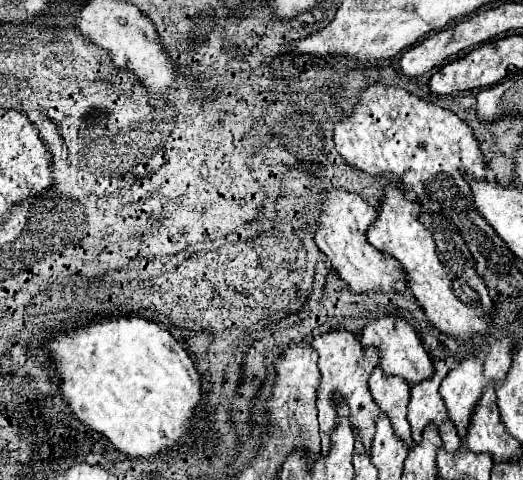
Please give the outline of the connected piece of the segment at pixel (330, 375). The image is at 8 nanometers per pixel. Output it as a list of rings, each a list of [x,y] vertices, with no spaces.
[[[336,330],[324,336],[318,336],[312,342],[312,348],[318,352],[318,368],[320,368],[320,388],[318,388],[318,422],[320,422],[320,436],[322,436],[322,456],[328,456],[330,450],[330,434],[336,428],[338,422],[338,404],[334,400],[334,396],[338,394],[350,408],[350,416],[348,422],[354,428],[356,434],[360,434],[364,448],[370,450],[372,446],[372,434],[376,430],[376,414],[380,412],[380,408],[376,406],[376,402],[370,396],[368,390],[368,376],[372,374],[372,370],[378,366],[378,354],[374,348],[362,348],[360,340],[344,330]]]

